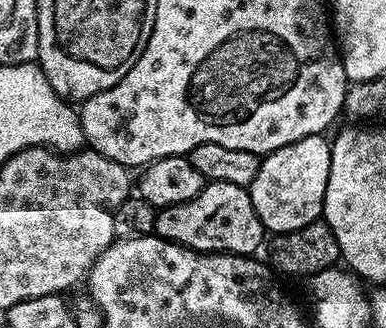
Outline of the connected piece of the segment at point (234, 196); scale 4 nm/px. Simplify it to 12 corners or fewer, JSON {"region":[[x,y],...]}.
{"region":[[204,183],[158,209],[153,232],[198,252],[255,256],[265,229],[250,191]]}

